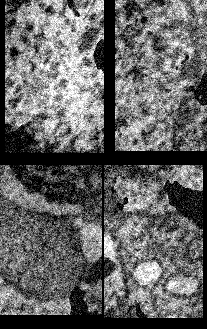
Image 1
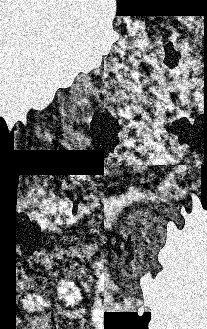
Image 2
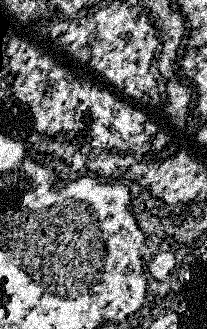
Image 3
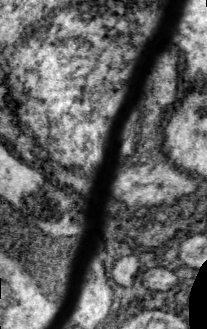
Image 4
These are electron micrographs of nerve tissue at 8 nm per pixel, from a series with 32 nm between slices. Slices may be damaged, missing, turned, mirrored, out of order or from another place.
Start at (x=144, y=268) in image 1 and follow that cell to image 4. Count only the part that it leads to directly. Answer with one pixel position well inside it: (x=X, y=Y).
(x=122, y=273)

